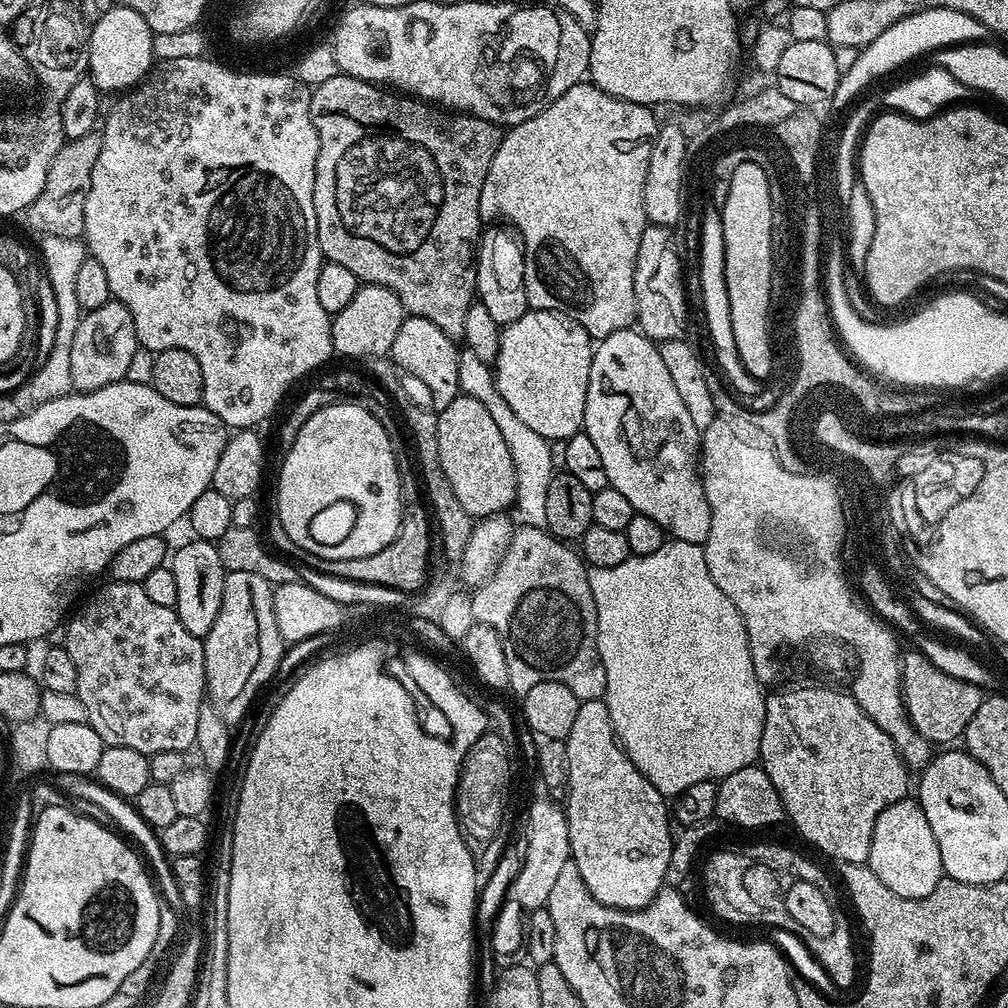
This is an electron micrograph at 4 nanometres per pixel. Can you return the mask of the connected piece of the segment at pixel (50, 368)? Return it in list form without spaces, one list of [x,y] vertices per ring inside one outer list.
[[[40,236],[38,242],[40,242],[39,259],[42,261],[42,272],[50,278],[50,286],[54,290],[54,302],[58,302],[58,326],[54,330],[54,346],[50,346],[50,354],[39,361],[40,369],[33,376],[21,379],[11,393],[18,411],[22,414],[33,412],[38,406],[54,398],[62,398],[73,391],[70,378],[70,346],[74,343],[74,333],[78,331],[78,322],[82,315],[82,309],[78,306],[76,279],[86,255],[83,239]]]

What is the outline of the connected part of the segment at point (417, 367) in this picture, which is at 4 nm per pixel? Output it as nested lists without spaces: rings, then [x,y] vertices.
[[[408,316],[404,319],[402,330],[398,330],[398,338],[394,338],[390,360],[401,373],[409,372],[428,391],[427,399],[433,409],[439,410],[449,405],[453,396],[461,395],[458,378],[460,357],[454,354],[454,341],[426,318]]]

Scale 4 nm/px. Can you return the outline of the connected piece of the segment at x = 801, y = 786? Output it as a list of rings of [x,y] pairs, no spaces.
[[[831,686],[822,690],[807,688],[795,694],[774,692],[767,697],[758,764],[770,782],[774,782],[787,819],[792,819],[793,826],[818,851],[845,864],[867,864],[878,814],[909,795],[910,769],[900,757],[890,734],[864,713],[855,697]]]

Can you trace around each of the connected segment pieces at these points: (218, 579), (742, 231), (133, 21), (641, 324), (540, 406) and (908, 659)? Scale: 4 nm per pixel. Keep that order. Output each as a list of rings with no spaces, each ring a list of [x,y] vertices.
[[[189,539],[190,542],[176,549],[170,556],[170,567],[177,583],[176,613],[179,622],[190,634],[200,639],[209,634],[210,627],[221,609],[222,590],[227,576],[221,555],[213,541]]]
[[[747,162],[735,167],[730,176],[729,193],[719,209],[722,230],[725,236],[725,278],[726,294],[730,298],[730,322],[734,326],[734,342],[738,346],[740,361],[746,371],[760,382],[766,381],[772,372],[772,336],[773,329],[766,326],[770,310],[770,278],[772,276],[772,218],[768,211],[767,185],[759,168]]]
[[[119,6],[112,7],[108,12],[99,13],[95,18],[97,20],[94,20],[91,25],[88,38],[88,72],[90,78],[104,94],[108,94],[108,92],[120,94],[125,90],[135,88],[154,68],[154,57],[152,55],[154,34],[150,30],[150,26],[146,26],[146,18],[142,18],[142,14],[138,14],[134,10]]]
[[[649,223],[642,234],[642,242],[638,242],[638,258],[636,259],[636,265],[634,266],[634,302],[636,303],[635,323],[638,325],[639,331],[643,332],[644,335],[653,342],[681,339],[681,337],[685,335],[684,327],[688,324],[688,300],[684,297],[684,272],[680,269],[680,252],[676,249],[676,240],[672,237],[672,233],[674,232],[671,227]]]
[[[530,310],[518,318],[518,322],[503,325],[500,333],[500,349],[496,355],[494,375],[498,394],[506,398],[506,406],[534,430],[534,434],[542,434],[546,441],[569,440],[574,433],[584,426],[586,410],[586,386],[590,382],[590,362],[594,351],[591,336],[568,316],[559,312],[541,312]]]
[[[917,650],[905,651],[900,657],[900,693],[904,699],[908,721],[933,746],[955,745],[952,743],[955,740],[957,743],[963,737],[966,726],[970,726],[970,718],[978,714],[978,706],[982,706],[986,698],[978,685],[938,670],[929,658]]]

